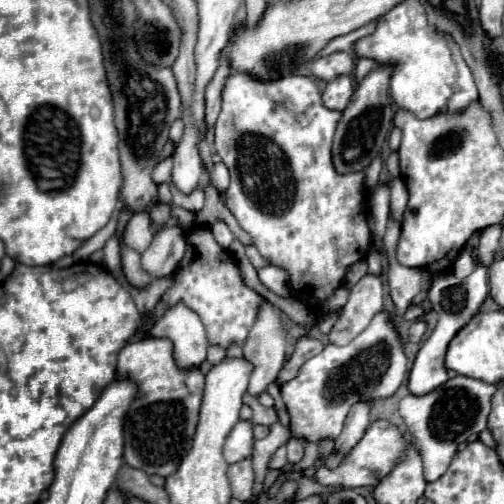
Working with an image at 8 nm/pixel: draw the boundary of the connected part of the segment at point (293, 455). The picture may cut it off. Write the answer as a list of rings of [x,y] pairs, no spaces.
[[[290,438],[290,440],[288,440],[286,450],[288,450],[288,462],[290,462],[290,464],[300,462],[302,456],[304,456],[304,446],[302,446],[302,442],[296,440],[296,438]]]

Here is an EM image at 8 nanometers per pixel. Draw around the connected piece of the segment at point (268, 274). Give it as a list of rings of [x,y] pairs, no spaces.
[[[269,265],[259,270],[258,276],[260,281],[268,290],[272,290],[274,294],[284,296],[284,298],[292,296],[292,292],[290,292],[290,278],[288,278],[288,274],[282,268]]]

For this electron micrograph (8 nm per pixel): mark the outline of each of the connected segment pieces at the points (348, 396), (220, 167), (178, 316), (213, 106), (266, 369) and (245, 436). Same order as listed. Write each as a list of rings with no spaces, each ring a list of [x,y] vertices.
[[[388,314],[374,316],[370,326],[346,346],[328,344],[320,354],[306,360],[296,378],[280,386],[290,414],[292,436],[304,442],[334,440],[342,432],[344,418],[354,402],[364,396],[392,396],[406,378],[406,356]]]
[[[220,162],[220,164],[216,164],[216,168],[214,168],[214,172],[210,174],[210,182],[216,186],[216,188],[222,188],[222,192],[226,190],[226,186],[228,186],[228,180],[230,180],[230,174],[228,174],[228,168]]]
[[[184,302],[166,310],[166,314],[152,328],[154,338],[168,338],[174,342],[174,358],[180,368],[200,366],[206,360],[208,338],[200,316]]]
[[[222,60],[214,78],[206,86],[206,126],[208,128],[212,128],[216,124],[216,118],[220,112],[220,102],[222,102],[222,84],[228,74],[232,74],[232,70],[230,70],[228,62]]]
[[[264,298],[264,304],[258,306],[258,314],[254,320],[254,326],[248,332],[248,338],[244,342],[244,356],[254,364],[254,372],[250,376],[250,386],[248,386],[248,394],[258,396],[260,392],[266,392],[268,384],[276,380],[282,364],[286,362],[286,330],[282,324],[282,316],[280,310],[268,300]]]
[[[238,422],[226,438],[224,456],[228,464],[236,464],[248,456],[252,456],[252,422]]]

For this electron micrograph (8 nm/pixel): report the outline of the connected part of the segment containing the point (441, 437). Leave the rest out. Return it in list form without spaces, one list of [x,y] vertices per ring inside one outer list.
[[[456,376],[426,396],[410,394],[400,400],[400,416],[404,418],[408,432],[416,440],[416,450],[422,456],[424,478],[428,482],[438,480],[446,472],[460,442],[468,440],[470,436],[476,436],[486,428],[492,392],[494,386],[488,386],[482,380]]]

